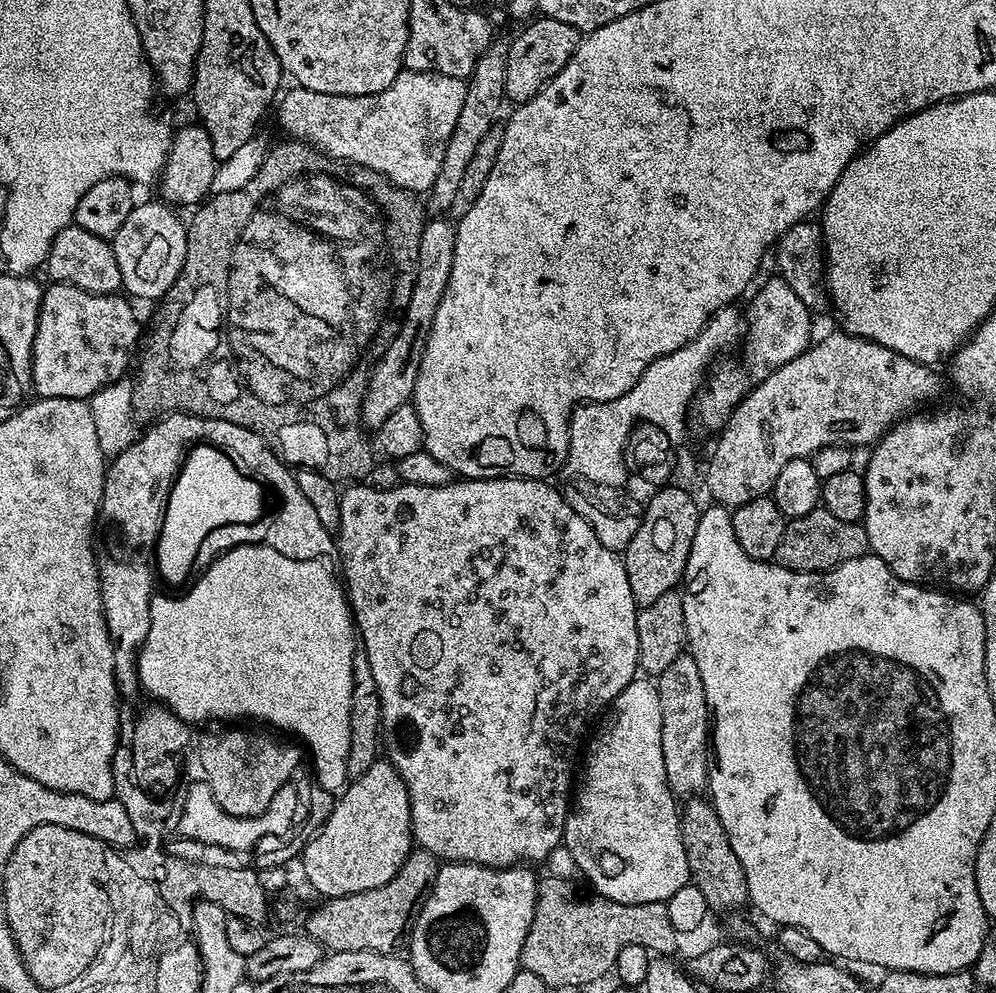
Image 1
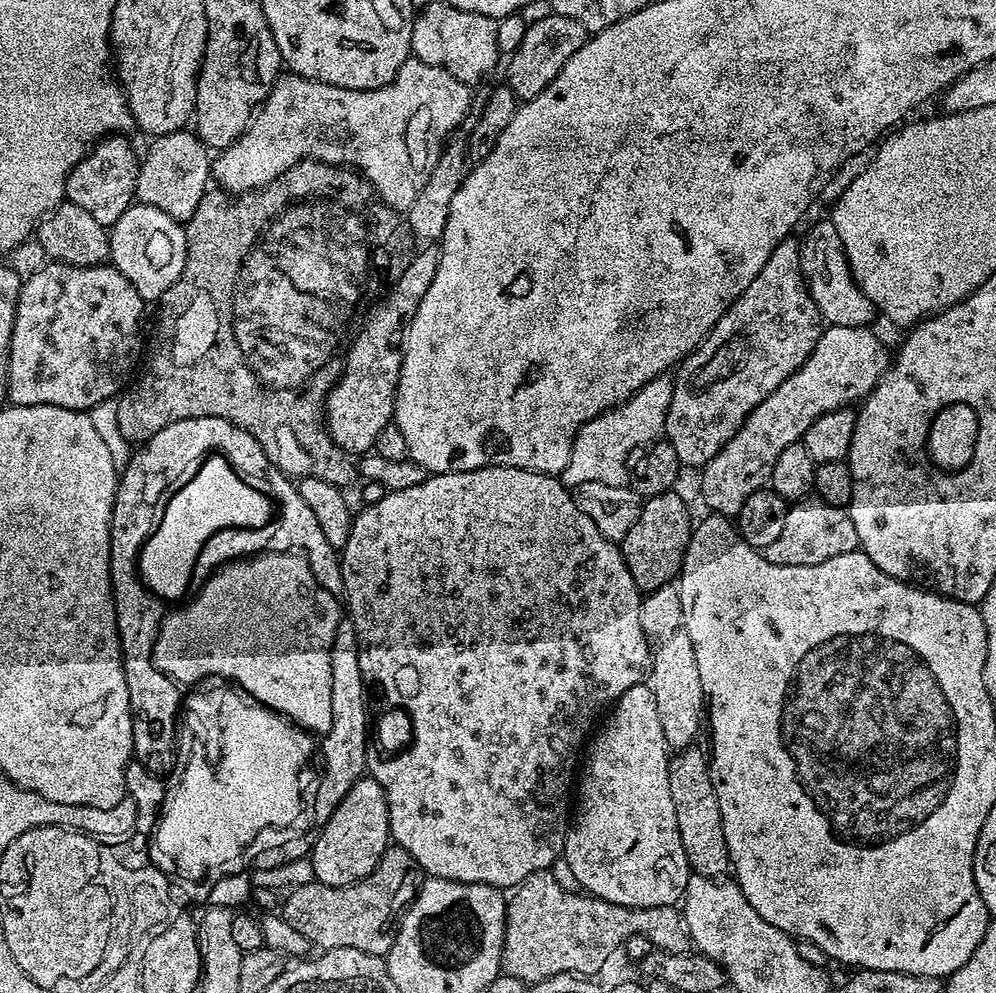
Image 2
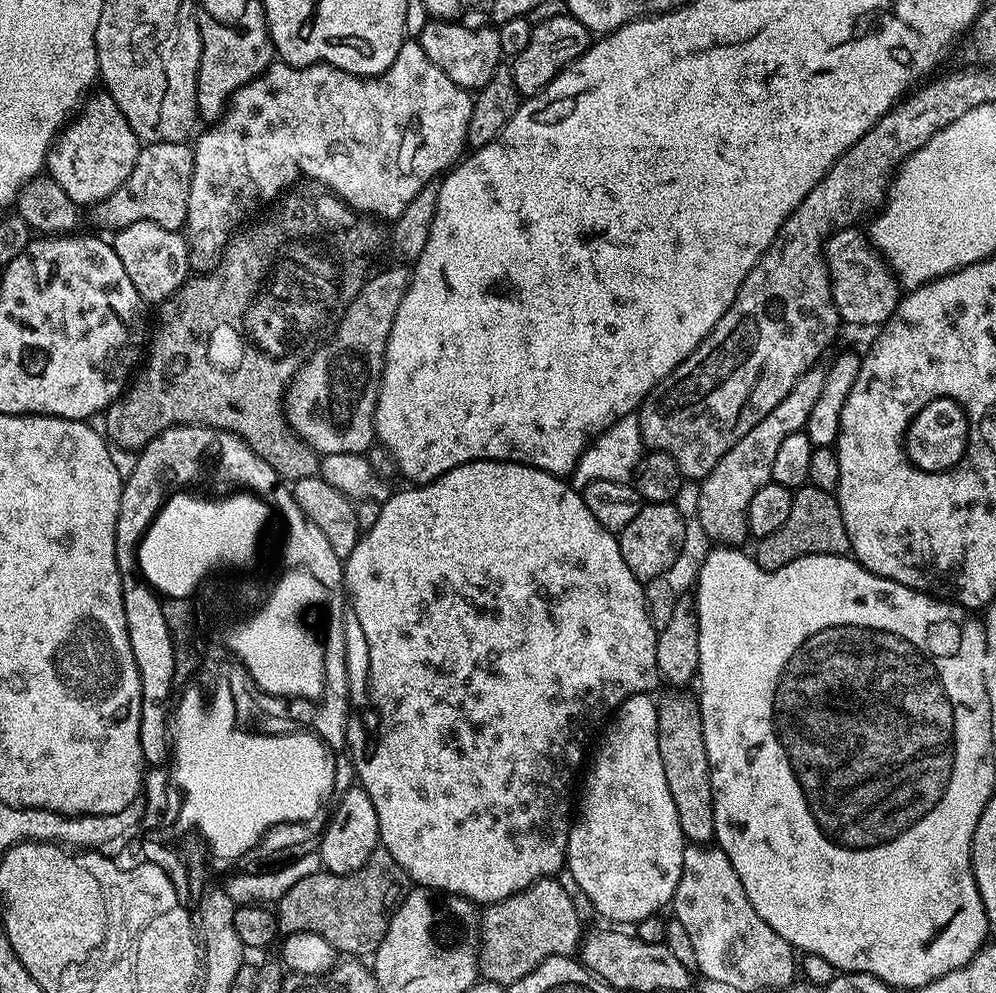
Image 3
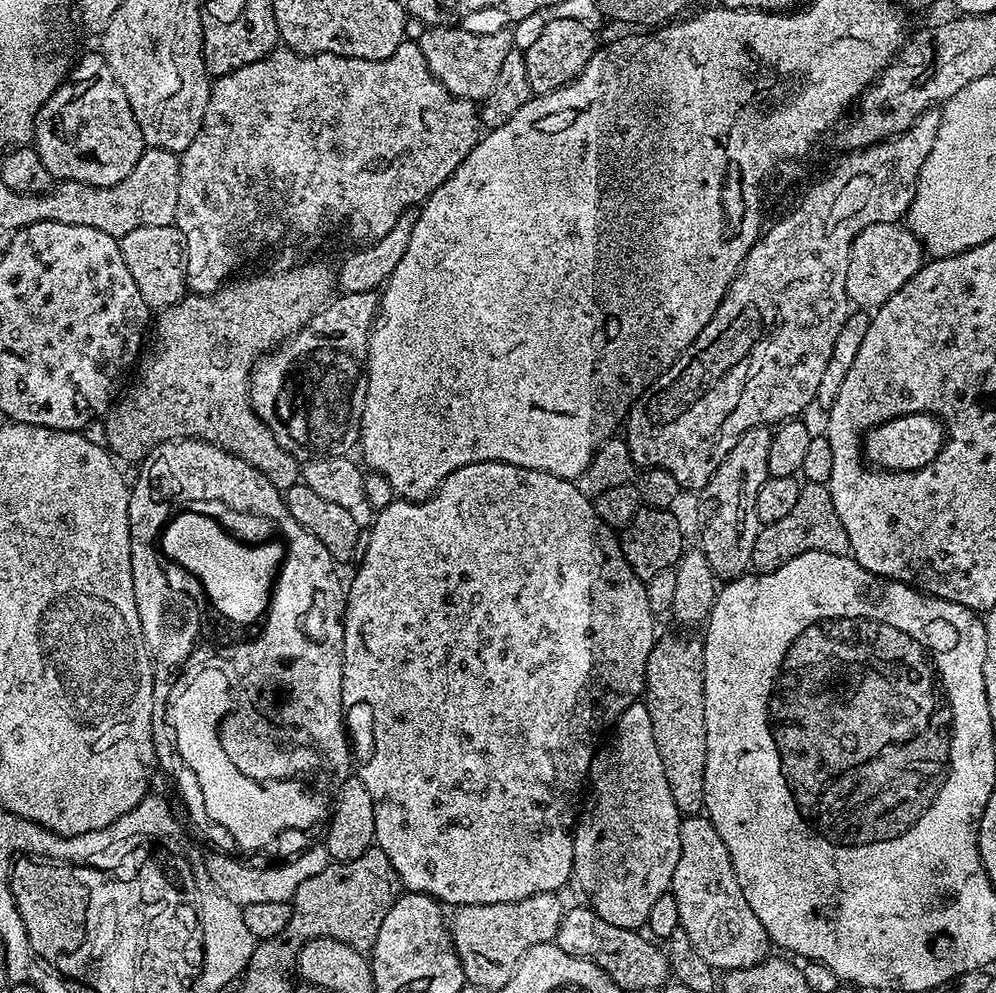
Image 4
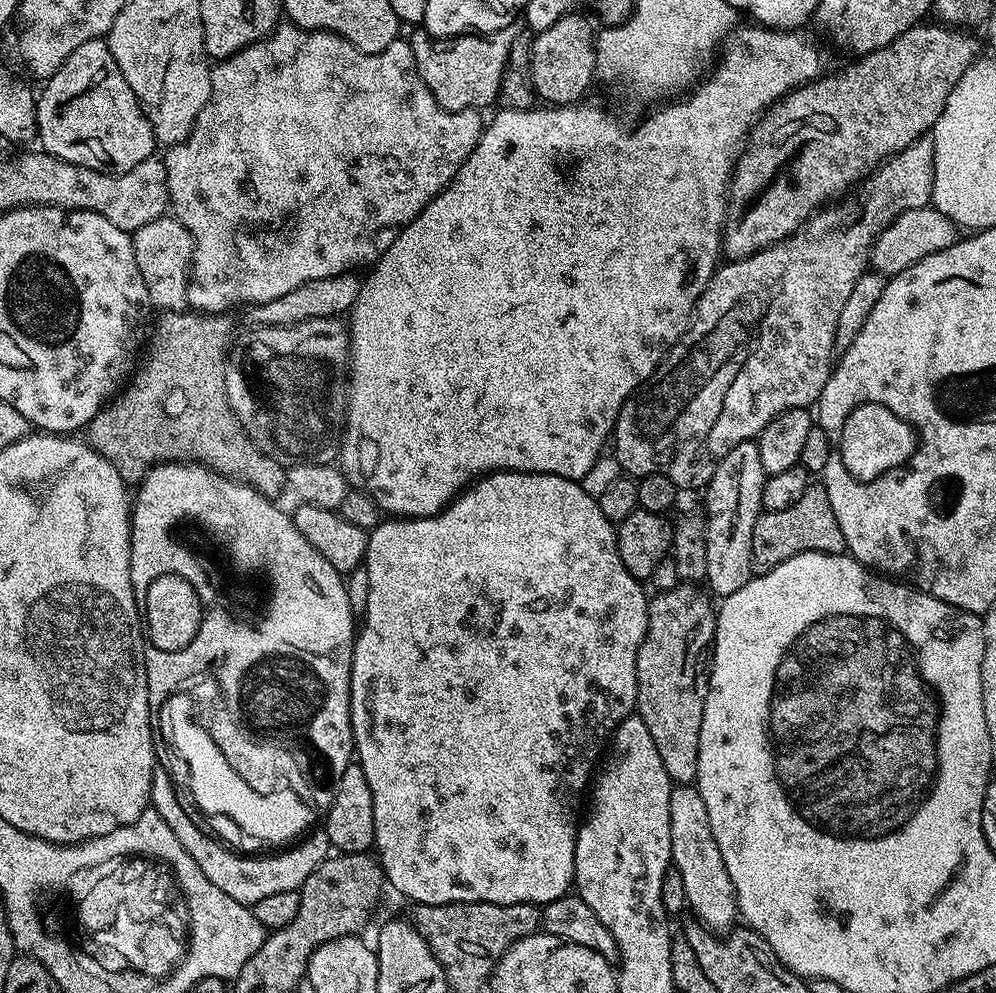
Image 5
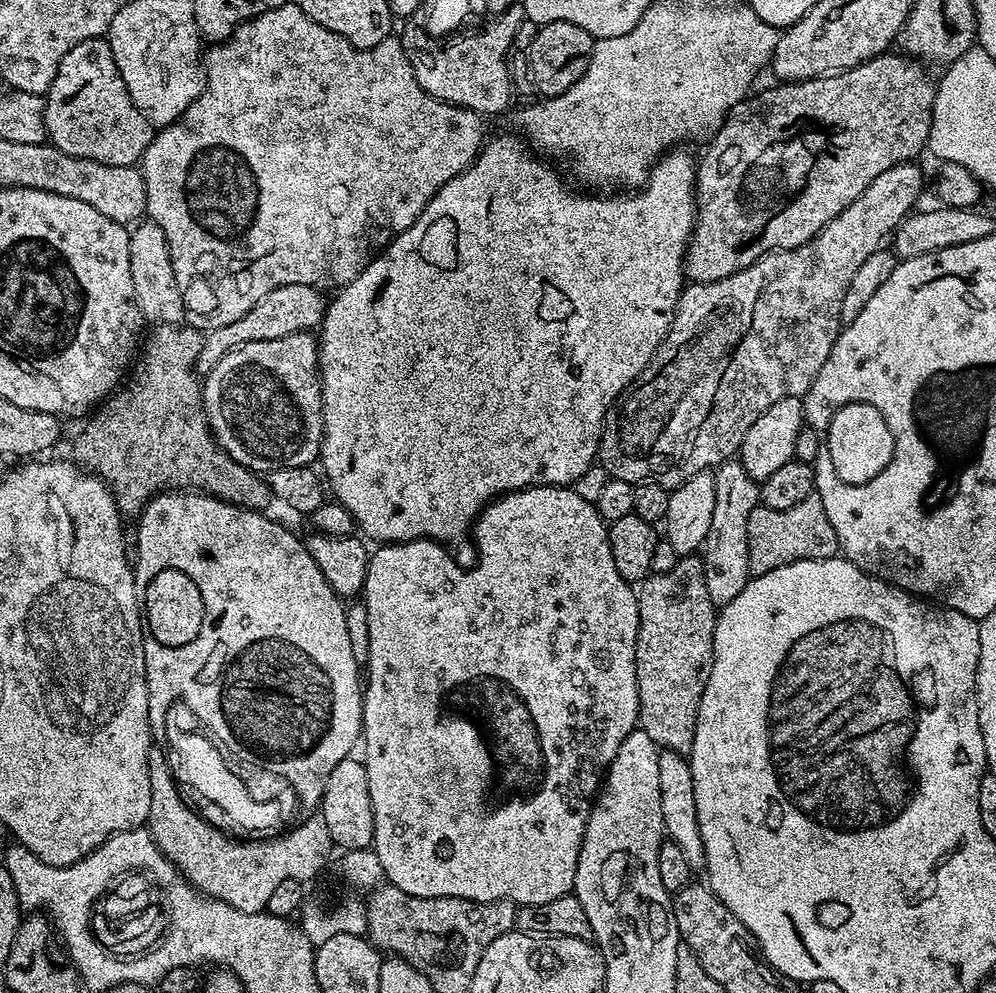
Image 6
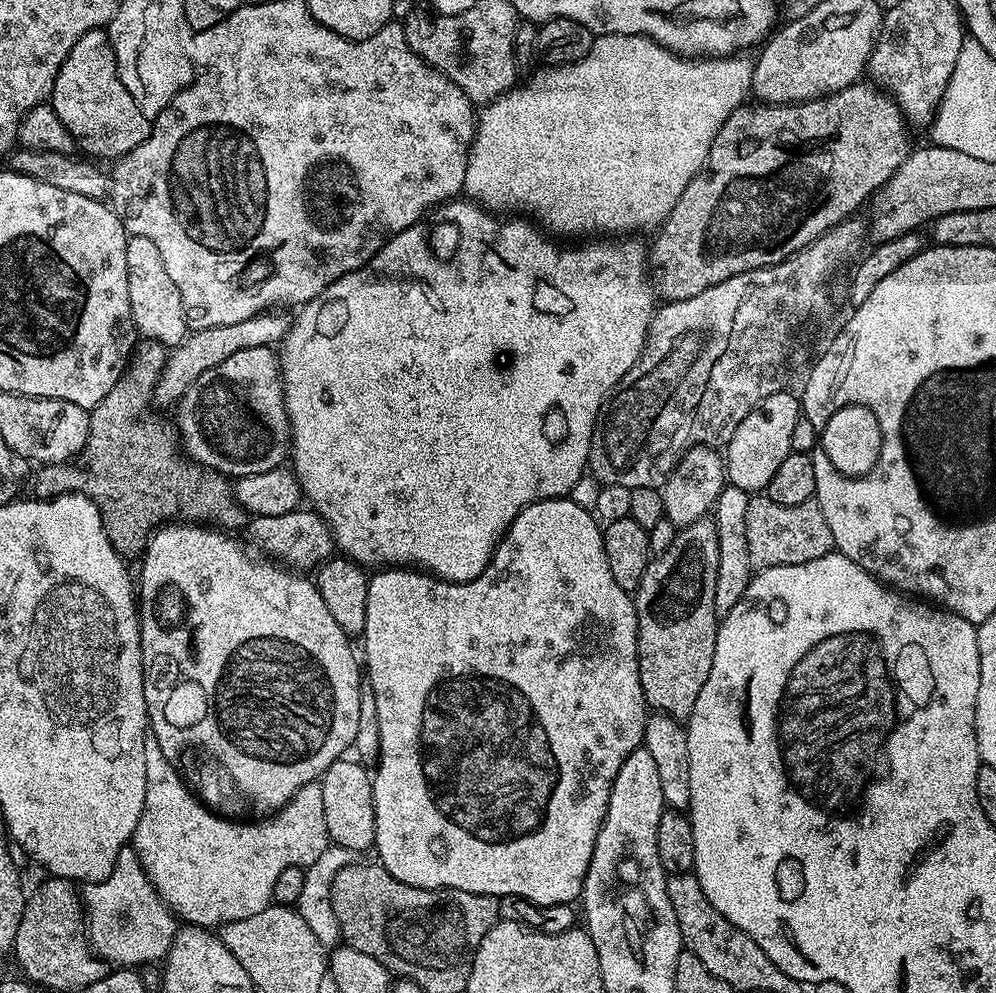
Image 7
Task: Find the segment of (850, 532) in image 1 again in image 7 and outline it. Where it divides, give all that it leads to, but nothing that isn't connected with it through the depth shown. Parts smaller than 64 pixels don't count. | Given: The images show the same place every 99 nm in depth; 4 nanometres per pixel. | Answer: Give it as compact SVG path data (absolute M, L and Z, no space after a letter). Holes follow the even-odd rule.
M766 494L751 497L746 506L746 546L750 546L750 562L753 569L763 570L774 566L794 566L802 562L814 562L814 558L822 558L827 552L835 549L834 534L830 534L830 525L818 506L815 498L802 502L798 506L778 506Z

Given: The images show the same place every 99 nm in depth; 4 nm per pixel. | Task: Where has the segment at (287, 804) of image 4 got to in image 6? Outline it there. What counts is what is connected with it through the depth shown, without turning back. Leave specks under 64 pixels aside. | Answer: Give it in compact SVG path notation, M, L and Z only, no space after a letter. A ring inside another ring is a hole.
M172 730L172 737L166 740L167 747L173 748L176 751L176 756L180 759L180 772L178 768L178 776L181 781L185 780L198 795L204 800L209 800L216 808L221 808L234 823L240 828L245 828L245 833L252 834L255 828L272 828L280 820L280 804L277 801L258 802L254 798L250 798L247 793L246 786L239 780L238 774L233 772L233 766L225 759L224 753L216 746L215 743L203 732L175 732Z

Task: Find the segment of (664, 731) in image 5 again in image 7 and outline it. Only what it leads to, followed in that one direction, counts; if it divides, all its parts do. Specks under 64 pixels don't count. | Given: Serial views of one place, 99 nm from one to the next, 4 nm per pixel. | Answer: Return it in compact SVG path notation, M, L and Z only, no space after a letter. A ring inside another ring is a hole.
M705 518L694 522L690 526L677 531L674 542L666 546L664 552L659 553L655 558L649 559L646 566L646 574L642 574L642 582L637 586L634 599L636 602L636 617L638 618L638 630L636 631L636 656L640 667L640 681L644 691L644 702L649 709L665 716L672 716L675 720L684 722L692 712L694 702L706 686L706 678L710 678L710 666L714 662L714 646L716 645L716 630L718 627L718 614L714 610L714 582L718 578L718 534L716 533L716 521L712 518Z

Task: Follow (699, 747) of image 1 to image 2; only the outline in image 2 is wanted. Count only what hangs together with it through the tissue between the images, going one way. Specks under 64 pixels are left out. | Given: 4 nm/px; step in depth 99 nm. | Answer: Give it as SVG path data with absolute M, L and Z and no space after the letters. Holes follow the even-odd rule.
M683 630L675 632L674 634L670 634L670 638L659 641L659 643L655 645L652 654L652 667L650 669L650 687L652 689L652 693L654 694L654 702L658 702L658 719L662 722L662 734L666 738L669 749L683 750L689 747L689 745L695 741L692 739L694 739L700 732L700 724L702 728L702 721L706 716L706 697L704 695L704 691L702 690L702 677L698 674L698 658L694 658L694 642L690 642L690 634L688 632Z

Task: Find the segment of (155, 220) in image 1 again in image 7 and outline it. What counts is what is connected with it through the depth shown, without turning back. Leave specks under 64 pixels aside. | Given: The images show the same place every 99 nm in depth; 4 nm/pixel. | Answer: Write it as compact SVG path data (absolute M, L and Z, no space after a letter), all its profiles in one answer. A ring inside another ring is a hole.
M129 236L126 242L126 266L130 286L130 314L137 333L145 340L157 340L165 346L181 344L190 329L184 317L178 286L174 286L170 274L166 274L166 266L162 266L162 254L158 254L158 246L154 246L150 238Z

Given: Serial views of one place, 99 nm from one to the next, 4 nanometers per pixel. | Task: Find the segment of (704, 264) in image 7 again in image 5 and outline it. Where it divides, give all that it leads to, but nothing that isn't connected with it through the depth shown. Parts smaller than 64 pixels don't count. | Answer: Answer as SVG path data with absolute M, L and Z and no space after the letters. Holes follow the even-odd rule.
M921 22L913 28L908 28L894 42L890 42L886 47L879 48L873 52L867 52L862 57L853 59L853 64L849 68L841 70L837 76L825 75L823 78L813 80L810 84L805 84L803 88L796 88L789 92L787 96L781 96L759 120L756 121L746 143L740 159L736 162L736 167L732 169L732 183L728 189L728 199L726 201L727 220L724 225L724 235L722 237L722 252L729 261L735 262L753 256L756 252L761 252L763 248L770 247L787 236L793 235L798 229L805 227L809 223L810 217L817 210L823 209L829 203L831 196L843 197L844 191L855 189L871 173L873 168L879 168L889 156L902 151L906 146L910 146L914 141L921 139L935 124L942 114L946 98L950 90L966 74L966 70L972 65L972 61L977 59L976 40L971 36L971 31L961 30L956 26L945 26L943 23L927 24Z

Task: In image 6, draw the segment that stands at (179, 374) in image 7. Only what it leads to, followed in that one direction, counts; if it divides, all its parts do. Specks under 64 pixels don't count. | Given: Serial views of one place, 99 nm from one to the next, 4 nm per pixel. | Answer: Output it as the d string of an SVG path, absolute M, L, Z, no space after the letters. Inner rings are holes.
M283 284L278 290L270 290L266 298L262 298L238 322L230 322L230 326L211 329L204 336L204 345L196 359L196 372L206 374L230 354L238 346L246 342L270 342L274 338L286 338L290 334L312 332L319 329L324 320L324 311L328 308L325 293L315 284Z

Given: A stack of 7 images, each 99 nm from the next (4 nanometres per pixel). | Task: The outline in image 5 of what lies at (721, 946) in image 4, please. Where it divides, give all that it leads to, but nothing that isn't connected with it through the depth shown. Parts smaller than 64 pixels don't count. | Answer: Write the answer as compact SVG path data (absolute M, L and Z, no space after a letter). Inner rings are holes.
M677 785L673 787L670 796L670 842L672 864L682 876L687 907L697 915L697 921L709 931L716 934L727 933L735 920L739 917L739 908L736 904L736 895L733 892L733 883L722 862L721 851L714 839L713 830L710 828L710 818L706 815L706 804L702 796L693 785Z

